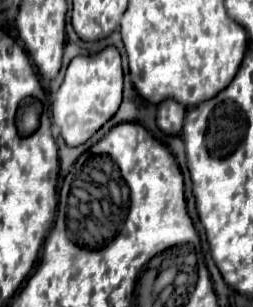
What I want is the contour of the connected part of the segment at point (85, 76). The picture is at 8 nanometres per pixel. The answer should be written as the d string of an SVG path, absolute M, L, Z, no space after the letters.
M111 46L93 56L73 58L51 106L53 122L59 126L65 144L71 148L81 146L105 122L109 122L117 114L117 108L121 104L121 92L123 92L123 68L117 48Z

